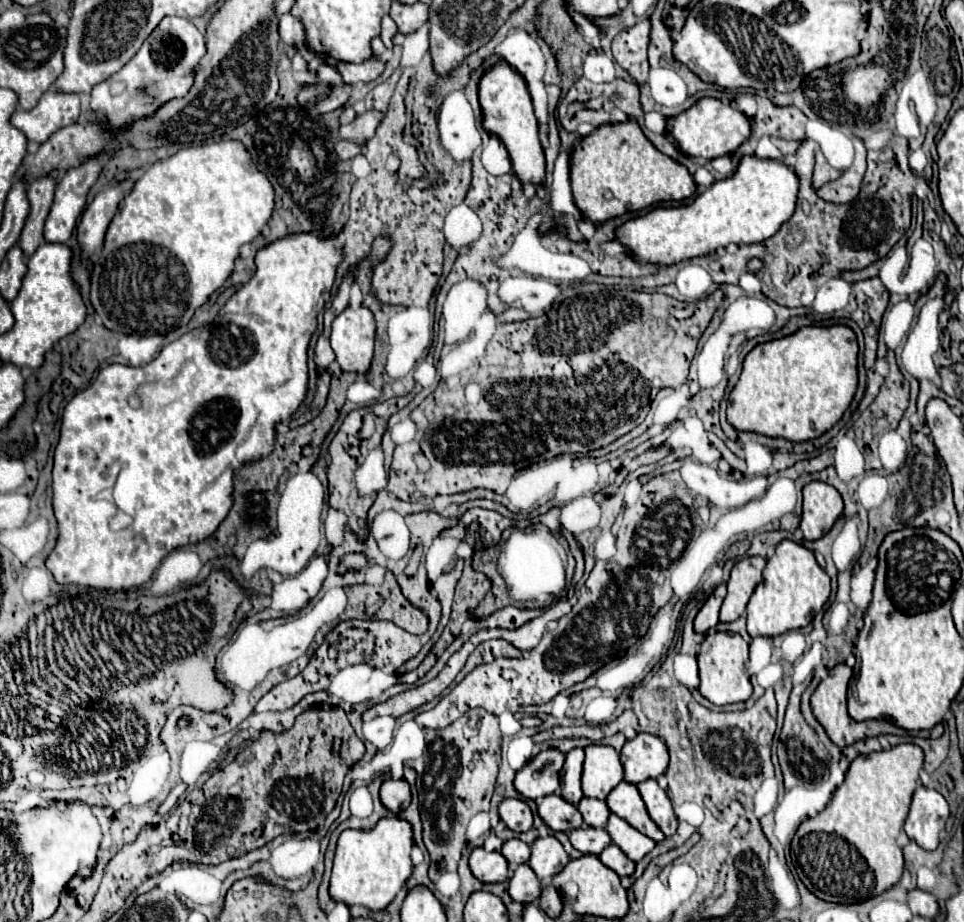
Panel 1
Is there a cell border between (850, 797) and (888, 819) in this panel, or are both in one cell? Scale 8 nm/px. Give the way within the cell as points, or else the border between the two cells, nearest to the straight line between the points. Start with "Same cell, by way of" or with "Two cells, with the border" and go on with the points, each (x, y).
Same cell, by way of (869, 806)

